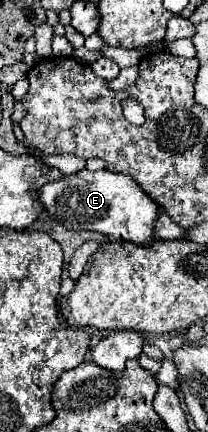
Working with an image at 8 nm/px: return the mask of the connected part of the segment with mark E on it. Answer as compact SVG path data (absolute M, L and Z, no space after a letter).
M83 169L77 175L43 185L37 197L43 203L45 213L67 229L89 229L107 237L115 237L117 241L131 241L137 245L153 243L153 223L159 209L145 197L145 193L141 193L141 189L137 189L137 183L129 175L107 169Z

